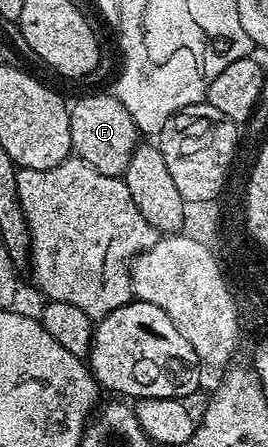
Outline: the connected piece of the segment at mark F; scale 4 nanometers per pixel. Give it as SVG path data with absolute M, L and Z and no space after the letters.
M111 93L88 94L71 103L68 115L72 154L106 176L123 176L138 145L136 125L124 105Z

